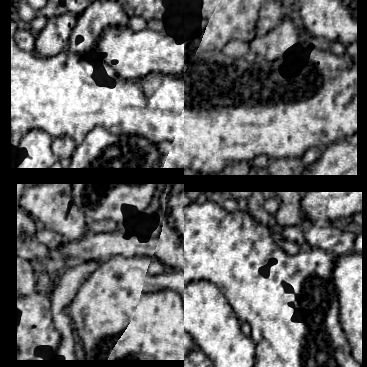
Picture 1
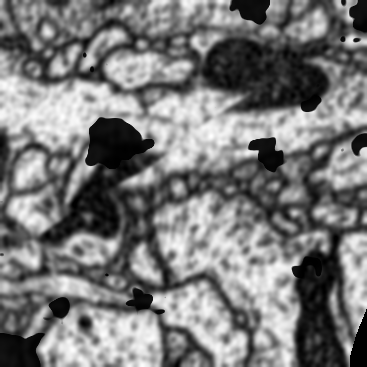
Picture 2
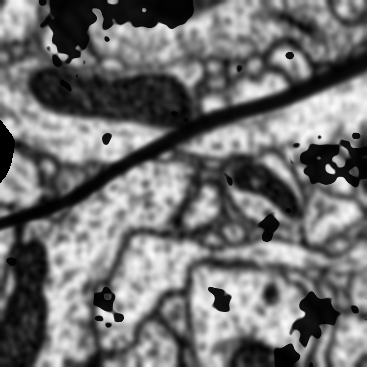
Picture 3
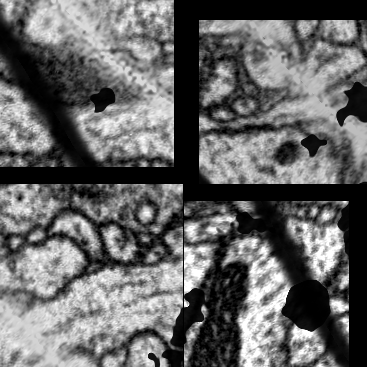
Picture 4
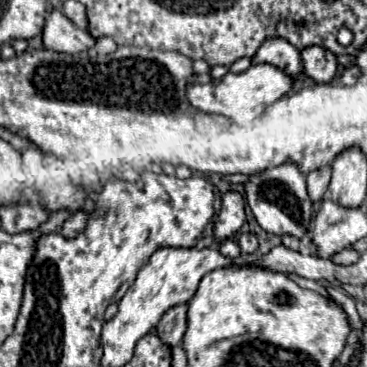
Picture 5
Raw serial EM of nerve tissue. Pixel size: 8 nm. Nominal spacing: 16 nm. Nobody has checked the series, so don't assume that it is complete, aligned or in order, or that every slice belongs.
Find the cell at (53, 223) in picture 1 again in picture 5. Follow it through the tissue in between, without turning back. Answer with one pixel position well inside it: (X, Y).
(335, 229)

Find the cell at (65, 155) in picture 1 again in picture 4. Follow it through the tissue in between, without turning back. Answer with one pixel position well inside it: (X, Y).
(307, 25)

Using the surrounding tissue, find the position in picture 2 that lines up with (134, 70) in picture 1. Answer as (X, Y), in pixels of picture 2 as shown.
(134, 84)

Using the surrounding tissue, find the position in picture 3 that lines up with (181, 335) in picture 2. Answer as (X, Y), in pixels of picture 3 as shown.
(168, 300)

